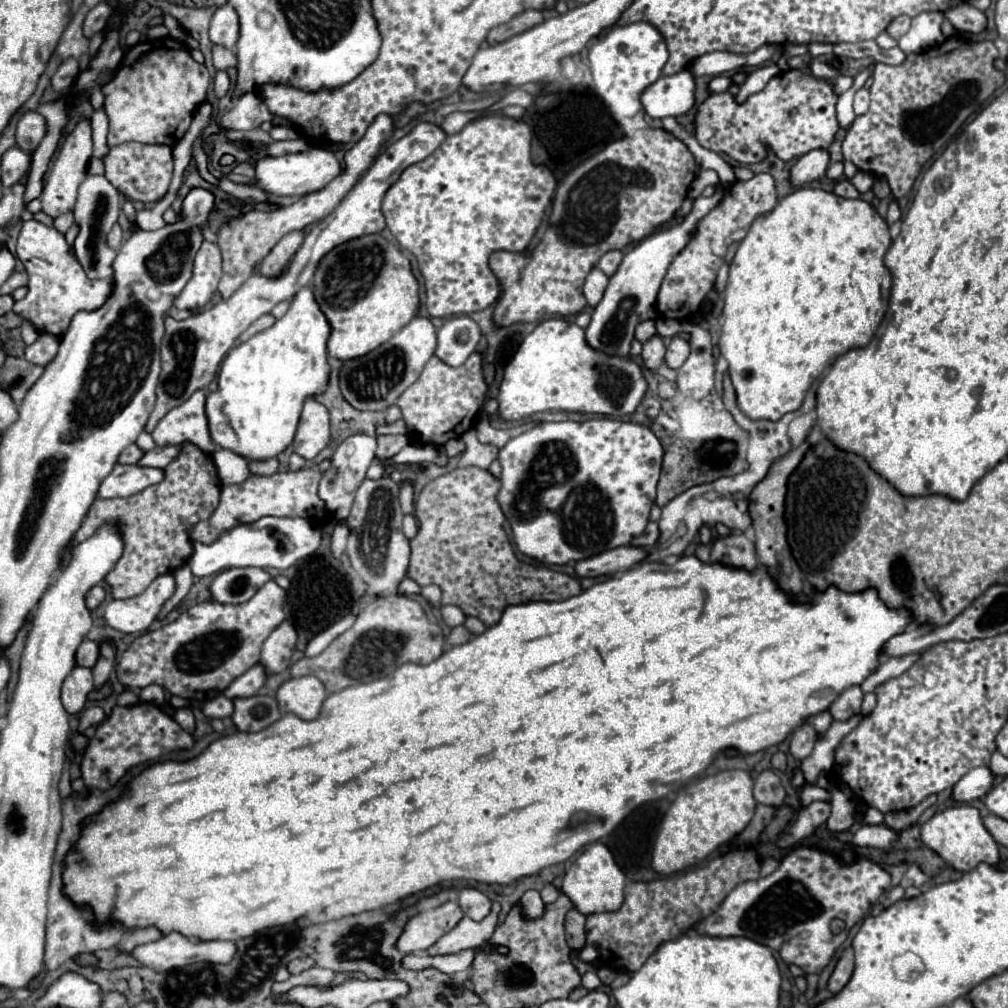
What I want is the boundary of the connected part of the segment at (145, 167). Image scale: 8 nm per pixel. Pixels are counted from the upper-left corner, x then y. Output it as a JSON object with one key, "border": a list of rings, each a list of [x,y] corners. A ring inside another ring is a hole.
{"border":[[[122,143],[120,147],[112,147],[108,151],[108,155],[102,159],[104,161],[104,177],[128,199],[132,201],[142,201],[142,203],[150,203],[150,201],[158,201],[166,195],[170,181],[172,181],[172,151],[168,145],[142,145],[142,143]]]}

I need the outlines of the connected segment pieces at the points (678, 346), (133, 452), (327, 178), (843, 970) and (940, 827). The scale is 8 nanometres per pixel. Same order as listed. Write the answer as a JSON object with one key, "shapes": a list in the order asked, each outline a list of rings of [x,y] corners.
{"shapes":[[[[674,337],[672,343],[670,343],[670,347],[666,349],[666,365],[670,369],[680,369],[682,363],[688,359],[688,355],[690,355],[688,341],[684,341],[680,337]]],[[[130,445],[130,447],[126,447],[126,449],[120,453],[118,463],[120,463],[120,465],[132,465],[132,463],[136,463],[142,455],[144,455],[144,451],[140,451],[136,445]]],[[[310,148],[302,153],[294,153],[294,155],[260,159],[256,165],[256,183],[264,191],[272,191],[274,195],[298,195],[298,197],[302,197],[302,195],[324,189],[340,173],[342,173],[340,163],[338,163],[332,150]]],[[[846,947],[842,951],[842,955],[840,955],[832,975],[830,975],[830,979],[828,979],[828,989],[832,993],[838,993],[850,981],[852,969],[854,969],[854,951],[852,951],[852,947]]],[[[960,805],[960,807],[950,807],[934,817],[930,817],[922,827],[920,827],[920,837],[924,845],[928,845],[932,851],[936,851],[948,865],[952,865],[956,871],[968,873],[976,869],[980,863],[988,865],[1000,865],[1000,853],[998,853],[998,843],[992,839],[992,835],[986,831],[982,825],[978,809],[972,805]]]]}

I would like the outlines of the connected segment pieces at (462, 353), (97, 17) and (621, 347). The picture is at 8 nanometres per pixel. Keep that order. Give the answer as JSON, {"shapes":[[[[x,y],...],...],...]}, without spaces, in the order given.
{"shapes":[[[[458,315],[446,319],[436,335],[436,357],[450,367],[460,367],[476,351],[482,331],[474,319],[470,319],[468,315]]],[[[98,3],[84,19],[84,35],[90,39],[94,33],[102,31],[110,15],[112,15],[112,7],[108,3]]],[[[698,197],[694,201],[692,211],[684,217],[680,225],[652,233],[650,237],[640,241],[636,247],[632,247],[624,255],[620,267],[610,277],[610,283],[604,291],[602,301],[592,311],[590,325],[586,327],[586,341],[592,349],[602,351],[606,355],[618,355],[618,357],[630,355],[630,343],[634,341],[636,325],[646,319],[656,319],[656,295],[658,295],[658,289],[666,275],[668,265],[688,243],[696,223],[714,207],[716,207],[716,201],[712,197]]]]}

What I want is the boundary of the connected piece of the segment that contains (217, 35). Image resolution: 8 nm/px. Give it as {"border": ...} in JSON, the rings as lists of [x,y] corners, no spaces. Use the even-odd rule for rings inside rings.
{"border":[[[228,3],[218,7],[210,23],[210,41],[234,49],[238,41],[238,31],[240,31],[240,23],[234,7]]]}

